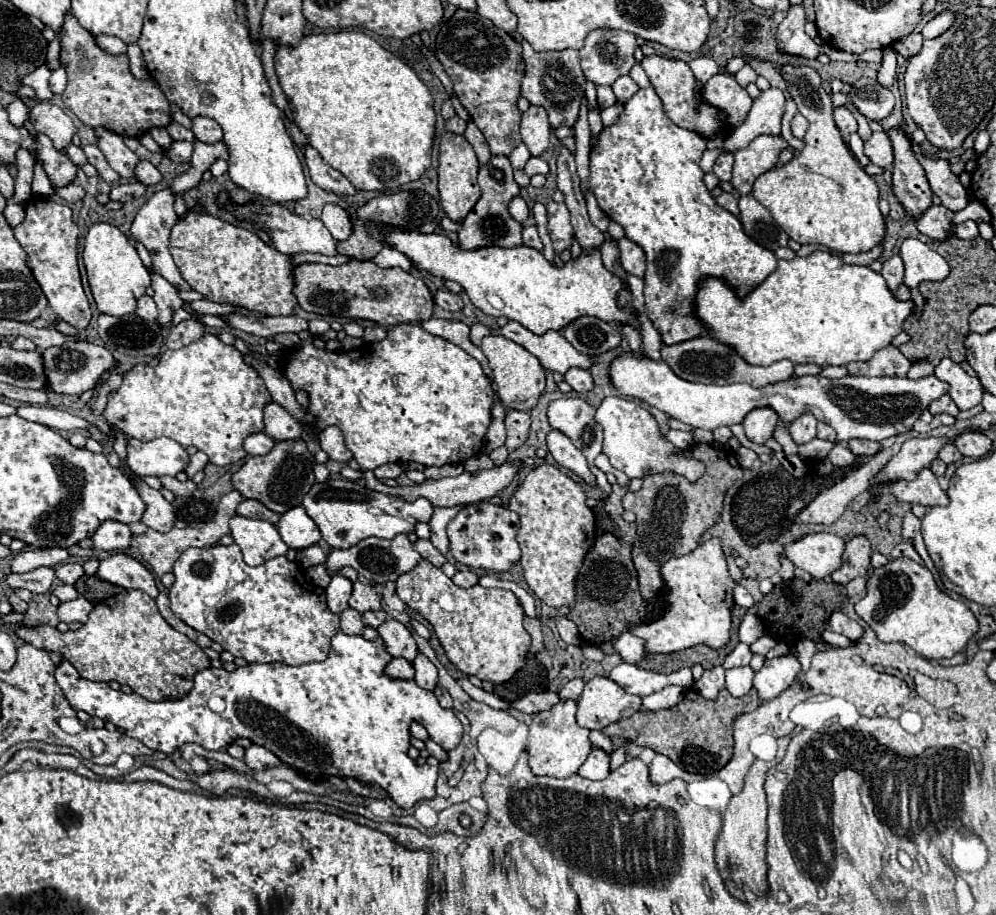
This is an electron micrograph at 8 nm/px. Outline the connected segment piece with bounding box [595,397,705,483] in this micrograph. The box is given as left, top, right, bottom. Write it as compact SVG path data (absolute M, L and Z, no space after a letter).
M605 397L595 409L595 421L603 427L603 453L609 457L611 465L615 469L621 469L629 479L643 479L655 473L677 473L695 483L705 473L701 461L683 459L681 453L677 453L677 447L661 435L655 417L629 399Z

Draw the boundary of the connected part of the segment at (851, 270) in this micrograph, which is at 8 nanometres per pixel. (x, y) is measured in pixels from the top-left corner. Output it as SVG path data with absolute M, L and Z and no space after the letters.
M813 251L807 257L779 261L777 269L745 299L735 297L735 293L721 279L703 279L695 307L697 317L705 321L711 337L735 347L737 353L751 365L771 365L775 361L789 359L793 363L817 363L825 367L871 359L903 331L903 323L915 305L911 299L899 301L889 291L881 273L863 265L847 265L839 255L829 251Z

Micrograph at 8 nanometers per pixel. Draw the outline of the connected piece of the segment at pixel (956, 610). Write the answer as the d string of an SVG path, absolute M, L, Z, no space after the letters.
M905 557L871 573L867 595L855 605L855 611L881 641L905 643L923 659L951 659L967 647L979 629L975 615L963 601L943 593L927 567Z

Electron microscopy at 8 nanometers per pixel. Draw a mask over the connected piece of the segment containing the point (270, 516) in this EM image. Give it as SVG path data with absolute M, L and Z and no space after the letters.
M245 499L241 501L239 509L237 509L237 515L241 517L251 517L251 519L263 519L263 521L269 521L269 523L277 523L279 521L279 515L269 511L263 503L259 501L253 501L253 499Z

